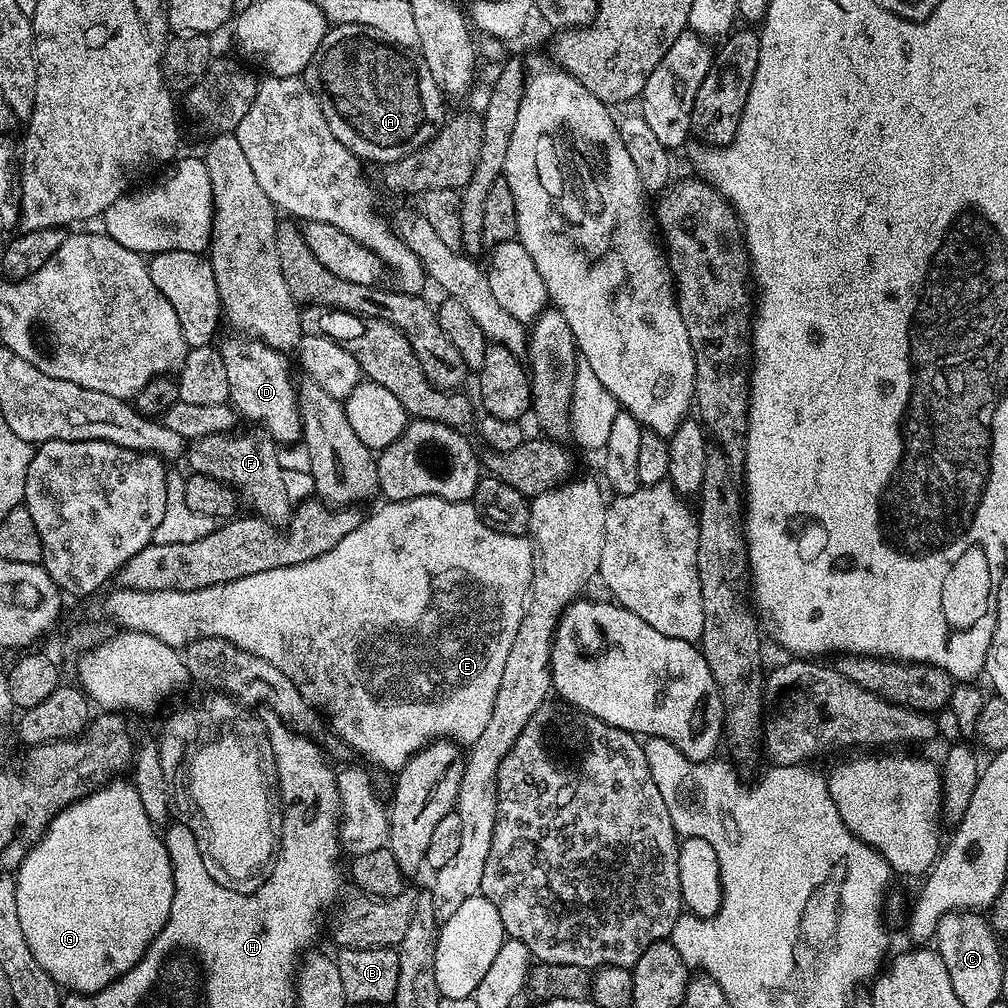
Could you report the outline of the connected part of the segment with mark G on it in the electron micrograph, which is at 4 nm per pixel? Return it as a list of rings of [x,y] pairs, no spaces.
[[[112,778],[103,786],[91,792],[88,796],[83,796],[81,800],[76,800],[63,808],[55,818],[48,823],[48,828],[44,831],[38,843],[26,854],[18,871],[15,873],[16,901],[18,902],[18,922],[22,922],[22,934],[26,934],[26,946],[30,946],[30,954],[34,954],[38,966],[50,974],[50,978],[55,984],[59,984],[61,989],[72,994],[87,994],[97,992],[106,986],[113,984],[126,970],[130,970],[137,962],[144,957],[144,952],[154,942],[154,938],[166,926],[170,918],[170,902],[174,900],[174,874],[172,873],[172,860],[168,857],[168,851],[164,845],[161,833],[157,825],[142,810],[142,798],[138,798],[138,790],[135,784],[124,778]]]

